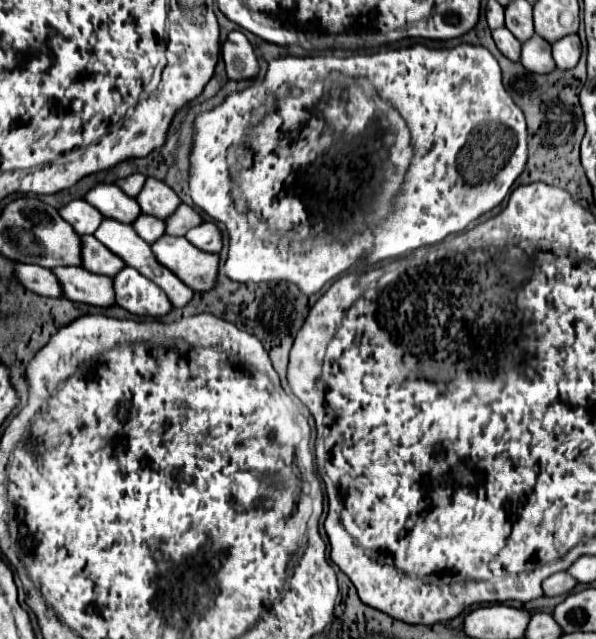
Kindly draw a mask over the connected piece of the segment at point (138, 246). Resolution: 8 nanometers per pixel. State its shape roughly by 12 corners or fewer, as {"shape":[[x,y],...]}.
{"shape":[[105,218],[101,244],[165,290],[175,308],[193,290],[157,262],[131,224]]}

